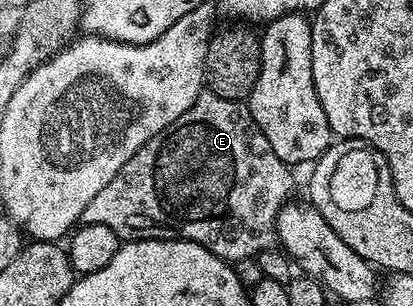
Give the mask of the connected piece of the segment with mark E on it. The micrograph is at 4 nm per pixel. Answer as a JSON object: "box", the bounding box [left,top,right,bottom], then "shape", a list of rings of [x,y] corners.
{"box":[81,92,293,264],"shape":[[[208,92],[197,95],[193,103],[190,104],[183,113],[171,124],[167,124],[151,140],[147,140],[130,158],[123,164],[123,168],[111,181],[99,192],[95,192],[95,198],[83,208],[81,222],[84,224],[107,224],[111,232],[115,232],[122,240],[140,240],[142,238],[180,238],[182,242],[194,242],[203,248],[207,248],[215,256],[224,258],[226,262],[232,264],[241,258],[252,258],[262,249],[261,230],[265,230],[274,225],[277,211],[286,201],[287,193],[293,188],[293,174],[290,167],[275,152],[271,152],[271,144],[267,144],[267,136],[259,132],[255,120],[249,114],[248,105],[241,102],[232,102],[226,98],[220,98]]]}

